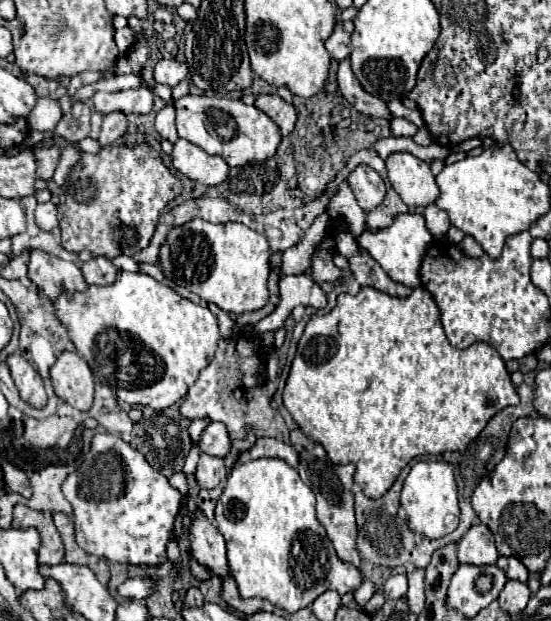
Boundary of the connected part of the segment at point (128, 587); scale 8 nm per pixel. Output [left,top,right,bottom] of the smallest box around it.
[117,577,155,599]

